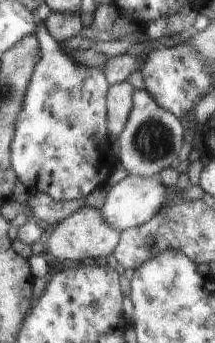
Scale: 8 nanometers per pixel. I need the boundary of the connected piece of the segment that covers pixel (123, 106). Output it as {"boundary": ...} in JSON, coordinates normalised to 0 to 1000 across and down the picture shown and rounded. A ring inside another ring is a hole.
{"boundary":[[[595,233],[512,248],[498,277],[502,370],[530,399],[549,399],[572,385],[619,309],[628,262]]]}

